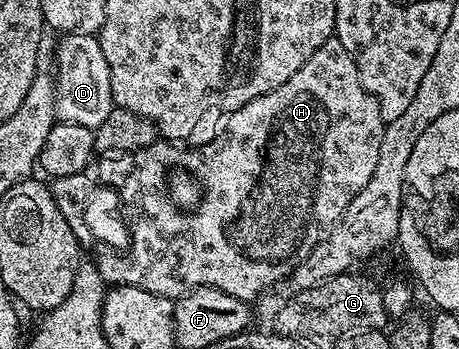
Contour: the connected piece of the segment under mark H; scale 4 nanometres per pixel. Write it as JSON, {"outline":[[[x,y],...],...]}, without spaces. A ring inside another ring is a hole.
{"outline":[[[334,37],[327,39],[285,85],[277,85],[269,93],[249,101],[244,107],[239,107],[226,116],[227,124],[223,127],[223,132],[216,139],[211,139],[200,151],[174,151],[174,146],[163,141],[156,141],[153,145],[142,147],[136,151],[109,151],[98,156],[99,159],[99,179],[98,182],[105,187],[111,187],[119,194],[119,205],[122,210],[122,217],[126,220],[127,231],[130,235],[130,246],[126,253],[120,254],[120,259],[98,260],[99,272],[104,284],[116,287],[136,287],[145,289],[149,293],[157,293],[161,297],[174,300],[176,297],[189,293],[198,287],[212,287],[221,289],[233,297],[244,301],[258,300],[259,296],[270,292],[271,288],[282,283],[288,275],[295,273],[295,268],[309,257],[311,250],[319,244],[319,240],[326,236],[327,232],[338,223],[339,218],[345,213],[345,209],[365,189],[373,175],[373,168],[377,165],[377,153],[381,153],[381,137],[385,120],[381,117],[381,109],[377,101],[361,85],[361,77],[357,73],[357,65],[353,57],[349,57],[349,49],[341,45],[341,41]],[[167,167],[184,167],[197,182],[203,186],[203,200],[199,203],[196,211],[191,211],[186,215],[179,211],[179,207],[167,196],[167,179],[163,174]]]}

